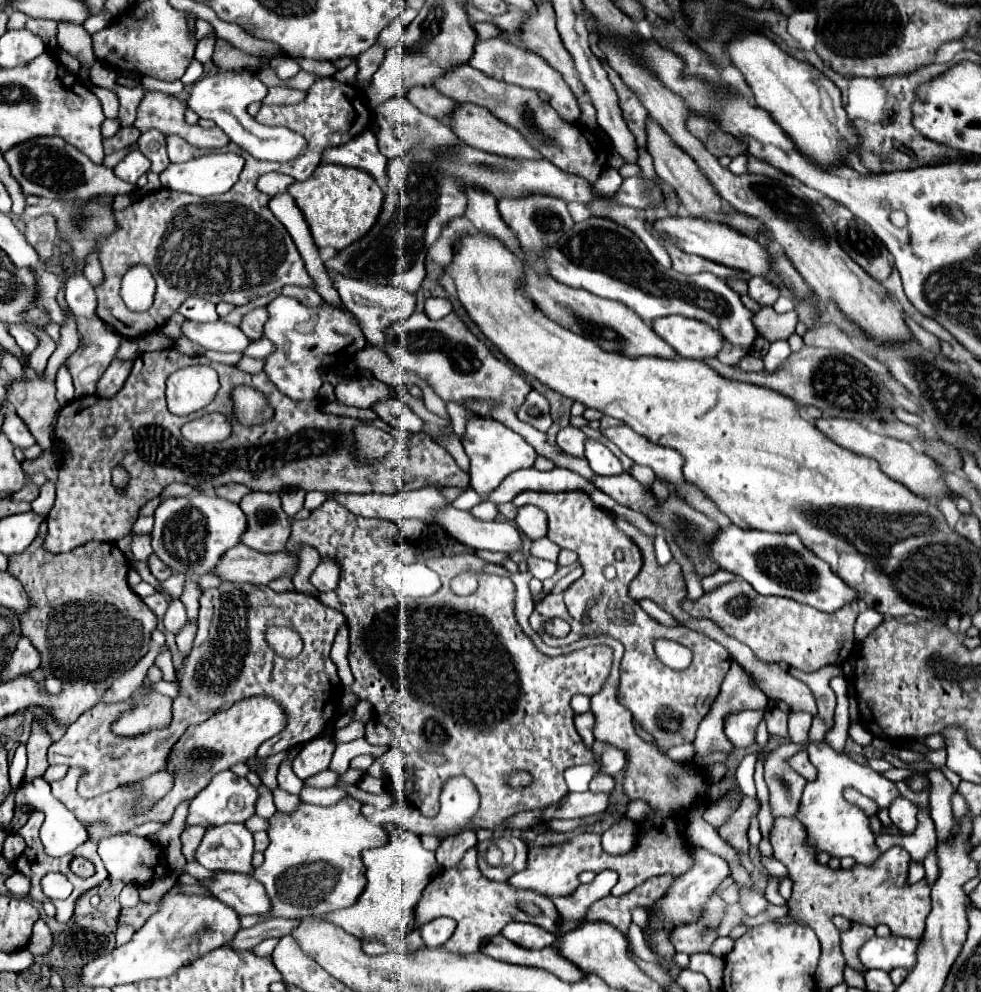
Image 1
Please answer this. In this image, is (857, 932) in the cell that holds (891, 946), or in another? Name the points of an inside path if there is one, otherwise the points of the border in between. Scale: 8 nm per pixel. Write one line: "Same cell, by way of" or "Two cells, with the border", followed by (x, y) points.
Two cells, with the border (867, 970), (860, 963), (857, 954), (860, 947), (875, 936)

